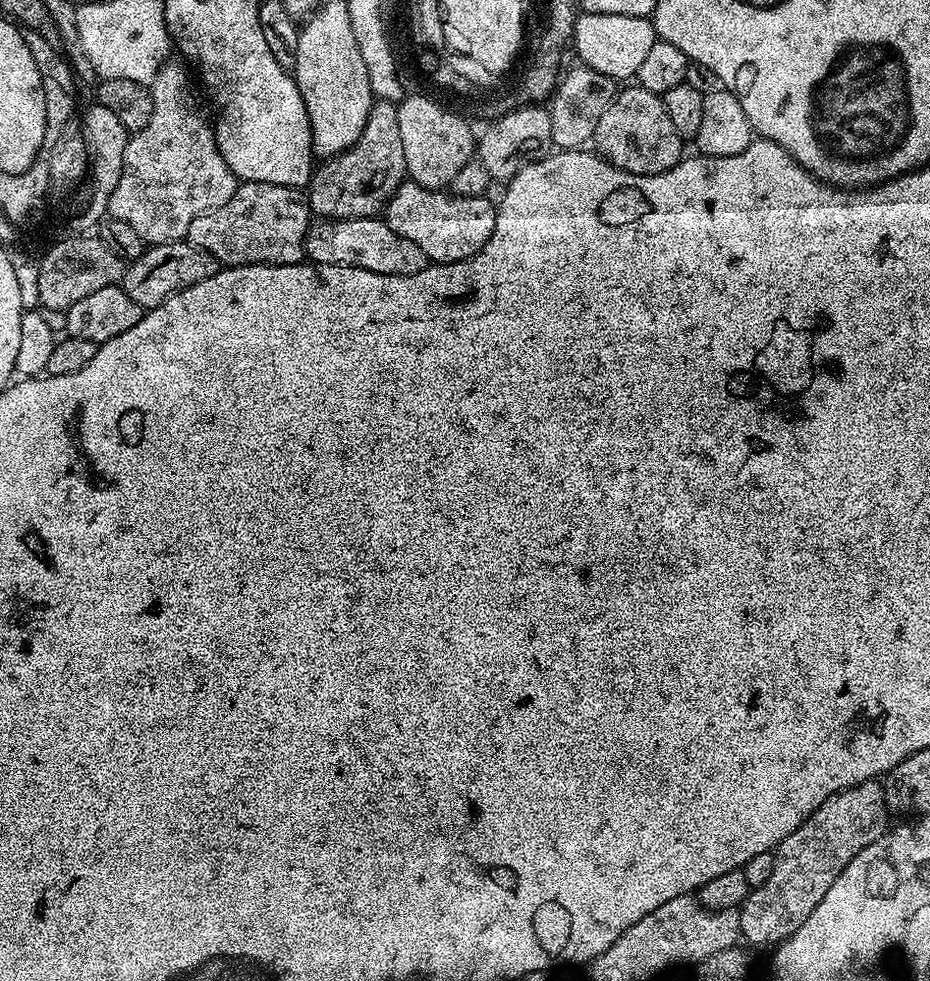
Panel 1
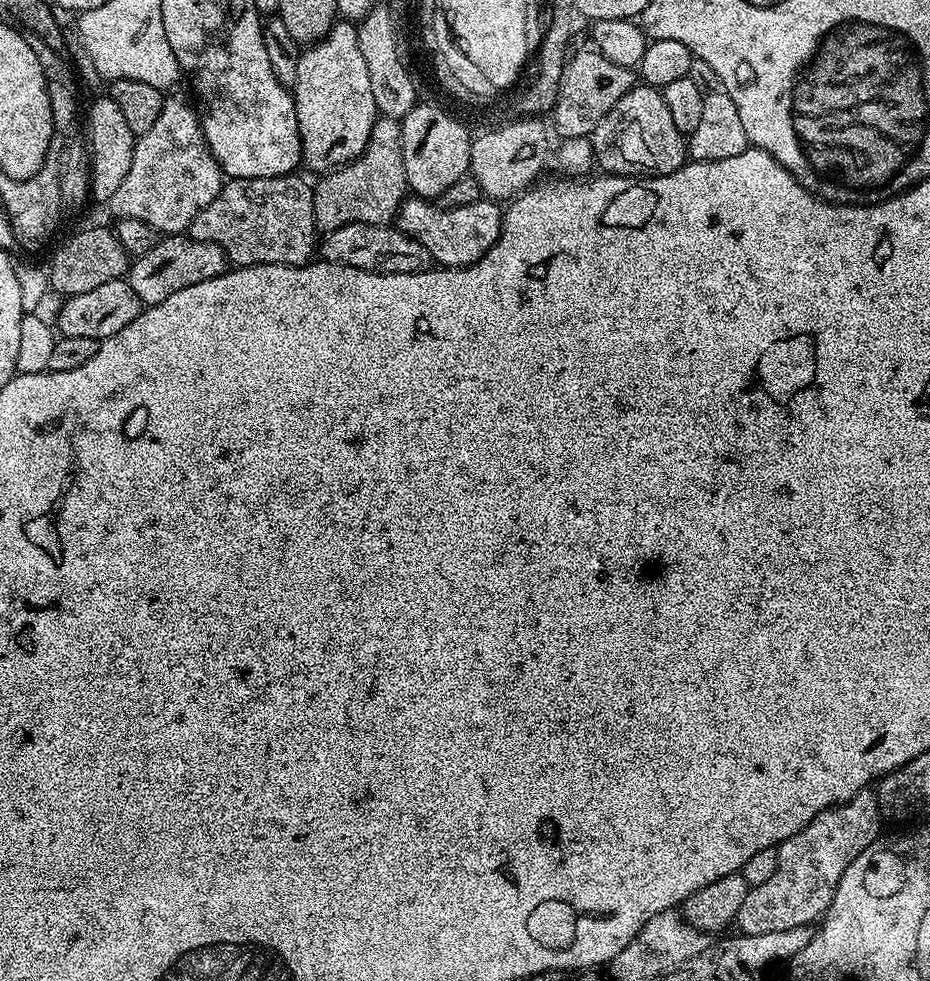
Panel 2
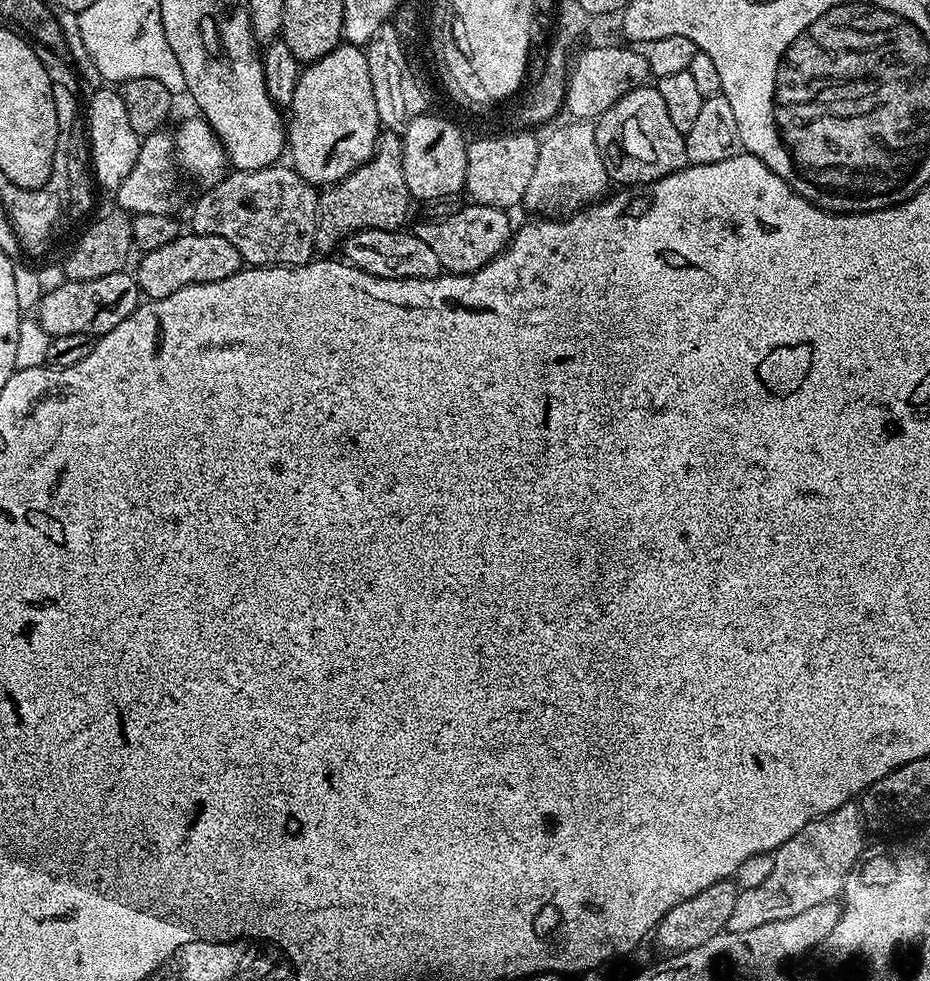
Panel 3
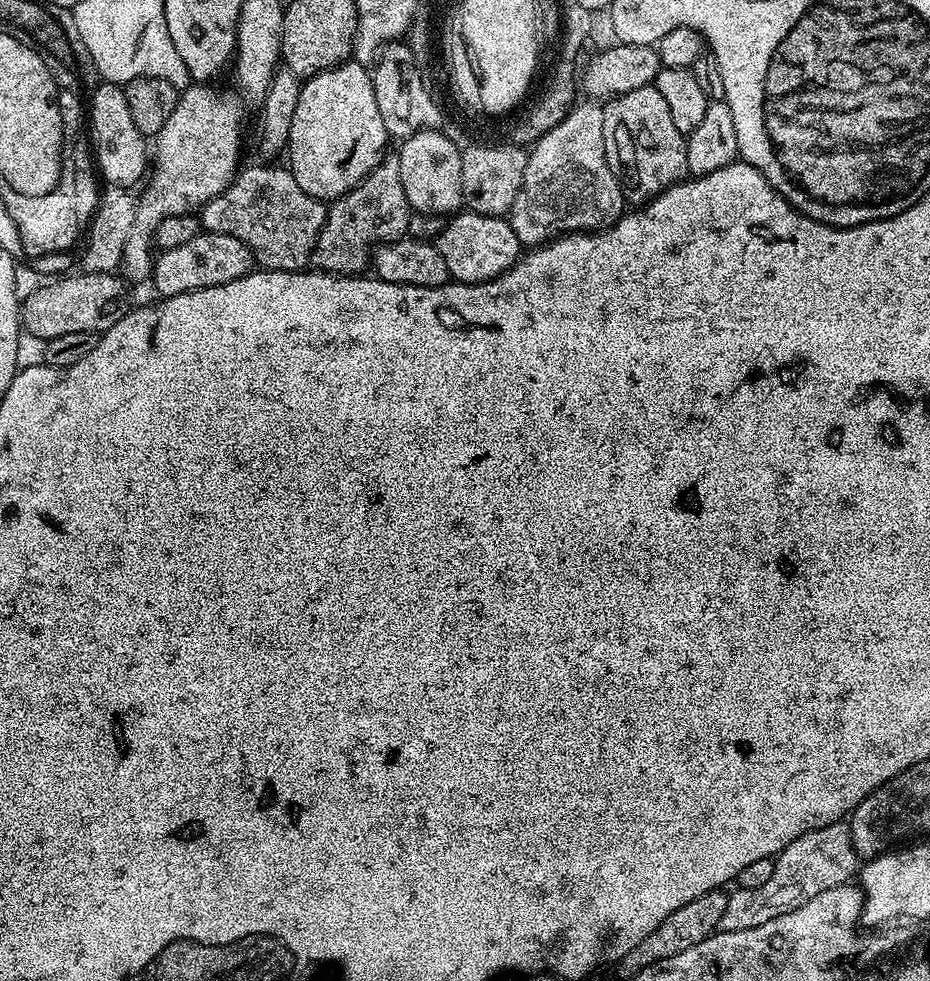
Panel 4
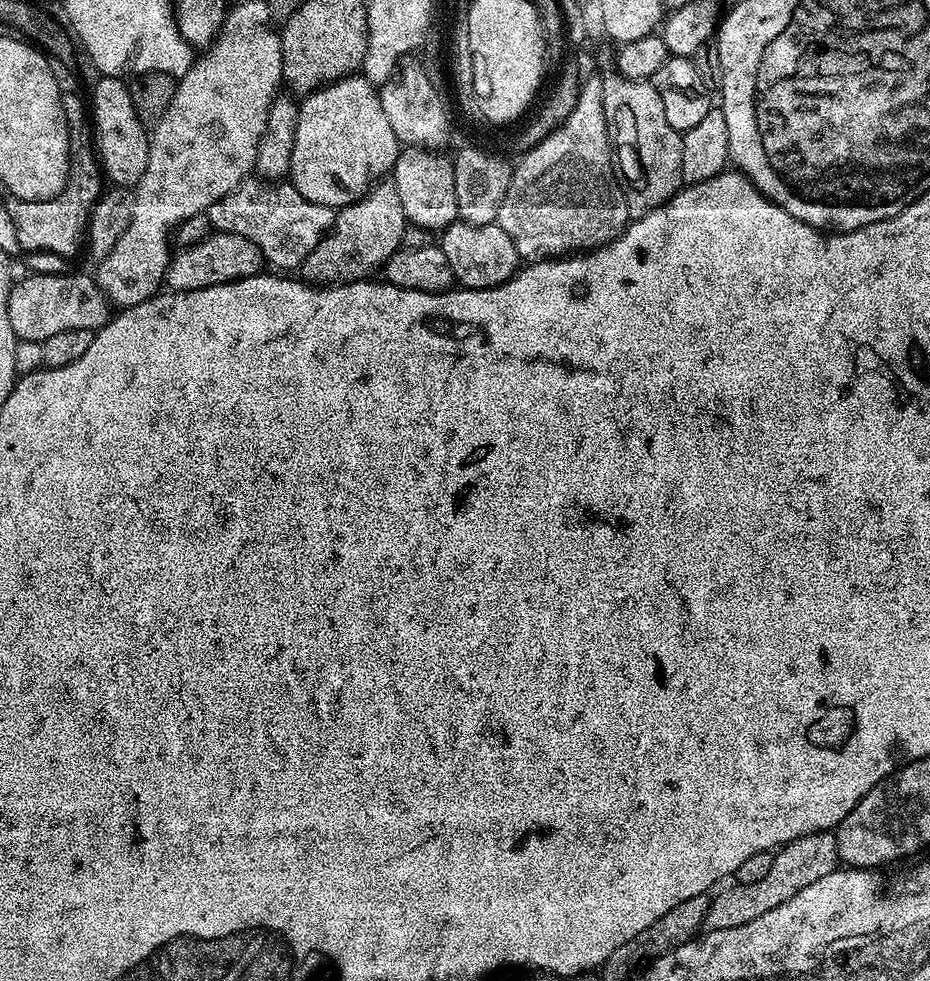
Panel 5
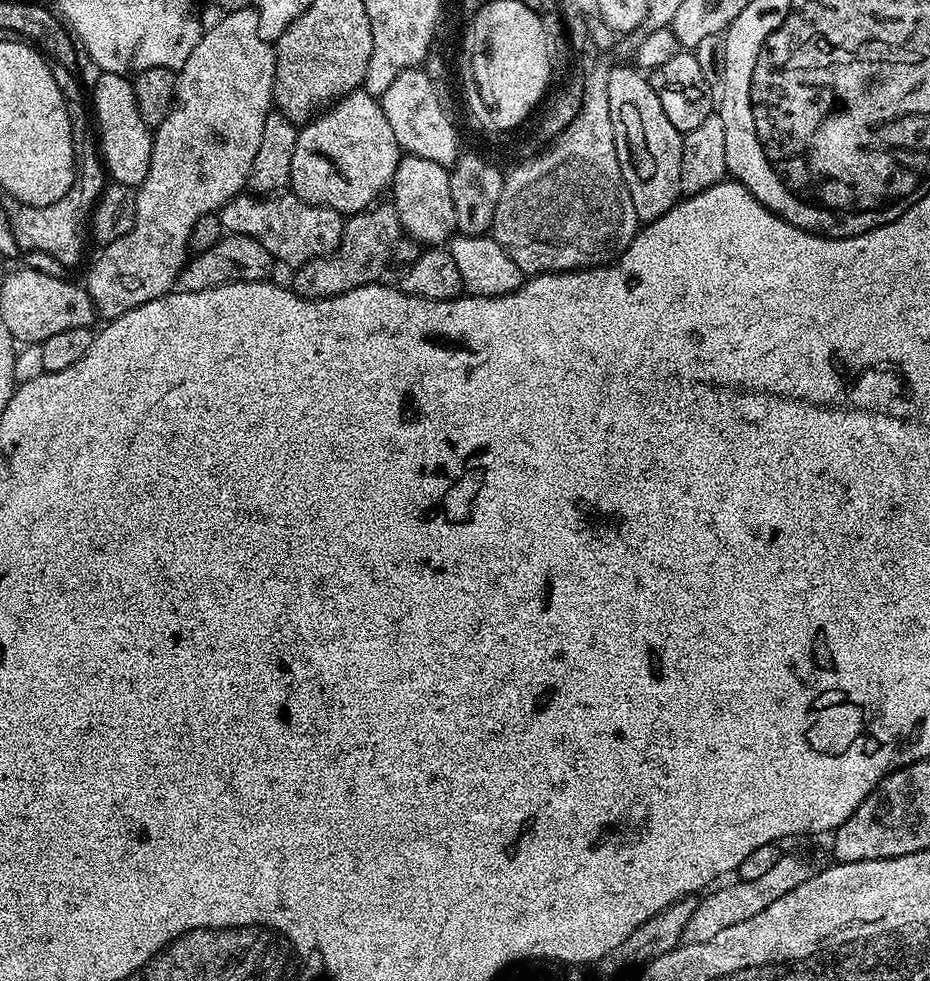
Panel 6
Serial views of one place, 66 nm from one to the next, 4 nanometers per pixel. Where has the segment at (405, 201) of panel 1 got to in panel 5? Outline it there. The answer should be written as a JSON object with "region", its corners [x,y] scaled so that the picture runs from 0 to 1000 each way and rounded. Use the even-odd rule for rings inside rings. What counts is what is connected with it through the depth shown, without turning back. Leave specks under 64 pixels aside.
{"region":[[[491,223],[489,228],[476,233],[472,241],[471,251],[475,259],[480,259],[486,284],[494,293],[530,294],[551,284],[560,272],[561,266],[557,255],[553,255],[553,247],[548,247],[544,234],[540,234],[534,227],[510,230],[502,228],[500,224]]]}

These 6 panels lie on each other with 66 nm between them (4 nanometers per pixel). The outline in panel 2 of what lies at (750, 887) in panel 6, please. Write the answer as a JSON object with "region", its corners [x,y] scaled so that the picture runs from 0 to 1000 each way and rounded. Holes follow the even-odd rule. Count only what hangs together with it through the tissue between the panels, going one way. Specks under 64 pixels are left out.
{"region":[[[938,805],[925,807],[908,820],[898,820],[897,823],[881,828],[866,844],[858,846],[858,850],[845,854],[837,861],[834,864],[837,887],[832,887],[832,891],[827,897],[819,899],[819,903],[805,905],[802,919],[798,919],[798,928],[794,928],[791,933],[790,945],[796,945],[792,947],[799,953],[805,954],[832,952],[837,948],[854,948],[876,943],[890,929],[910,883],[914,883],[914,879],[918,879],[918,875],[923,875],[923,871],[931,866],[931,862],[947,855],[946,839],[948,839],[946,820],[943,819],[942,808]]]}

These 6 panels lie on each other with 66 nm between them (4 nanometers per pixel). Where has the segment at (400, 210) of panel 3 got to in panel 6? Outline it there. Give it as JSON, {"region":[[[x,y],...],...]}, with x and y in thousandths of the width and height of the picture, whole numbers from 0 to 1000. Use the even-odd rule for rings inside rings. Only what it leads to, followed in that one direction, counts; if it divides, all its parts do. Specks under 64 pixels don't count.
{"region":[[[401,210],[391,216],[375,219],[370,226],[370,238],[366,251],[353,261],[343,261],[333,267],[322,270],[312,286],[312,293],[330,306],[354,306],[363,300],[385,296],[385,292],[403,290],[423,268],[422,256],[432,243],[430,223],[425,211]]]}

